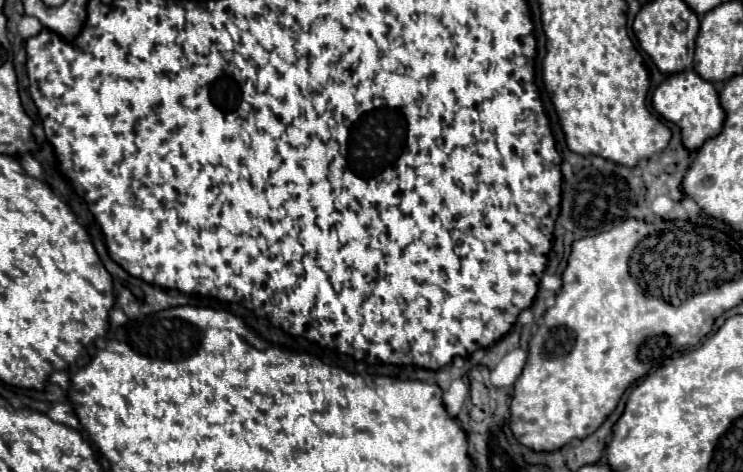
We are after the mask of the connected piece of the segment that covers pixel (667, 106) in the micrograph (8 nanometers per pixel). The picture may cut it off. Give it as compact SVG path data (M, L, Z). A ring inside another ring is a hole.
M694 69L668 75L654 91L652 105L664 119L676 123L682 129L682 141L690 151L700 149L706 139L718 135L726 119L726 111L720 107L714 83L702 79Z

